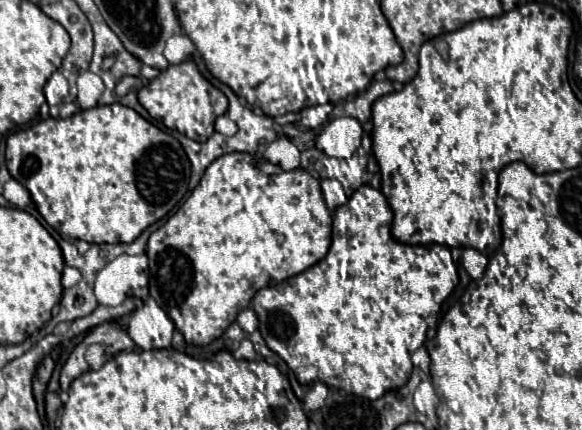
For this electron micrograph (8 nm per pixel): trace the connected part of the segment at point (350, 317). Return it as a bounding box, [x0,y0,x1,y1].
[252,186,458,400]

